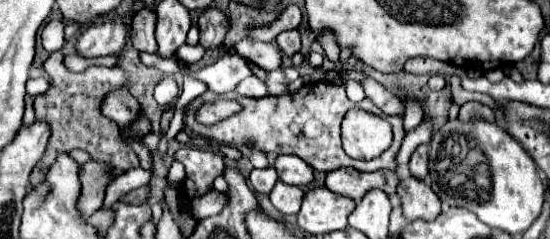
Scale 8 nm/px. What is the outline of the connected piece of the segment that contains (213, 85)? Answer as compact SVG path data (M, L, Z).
M222 55L216 63L200 69L194 73L196 79L204 81L208 85L208 91L212 93L228 93L236 91L238 83L252 75L246 61L238 55Z

